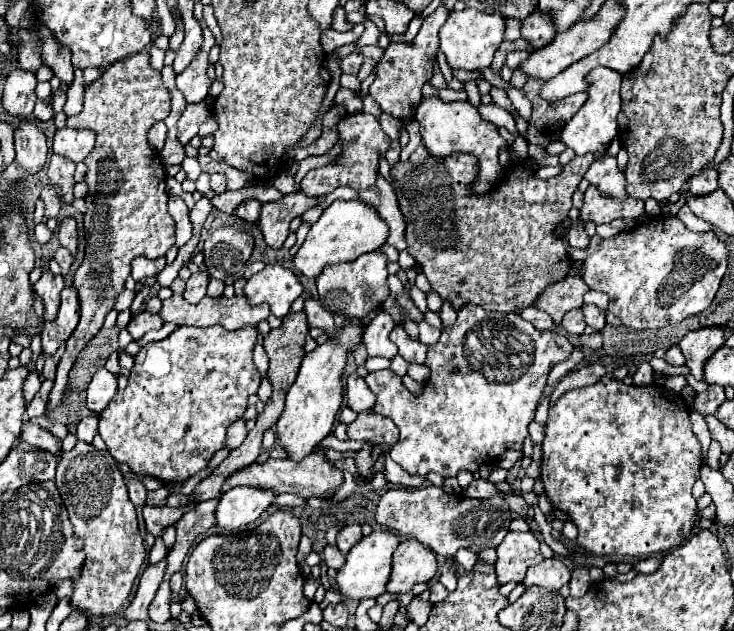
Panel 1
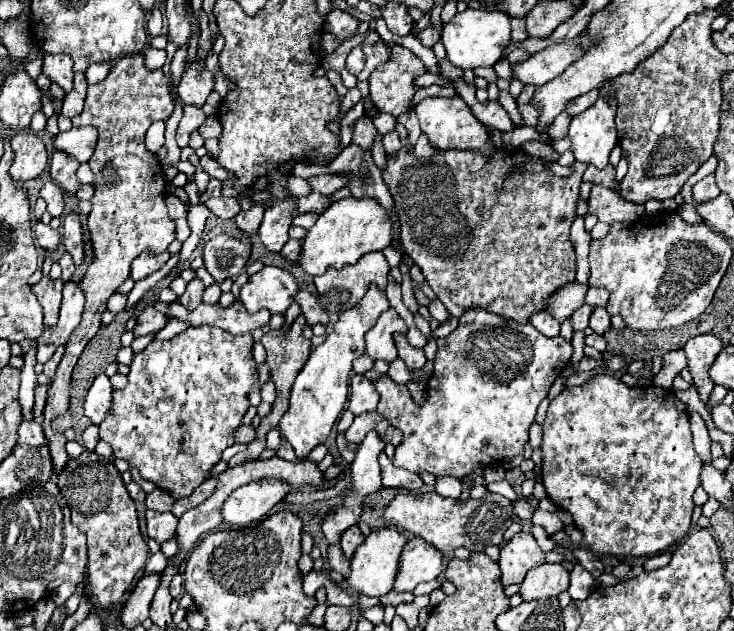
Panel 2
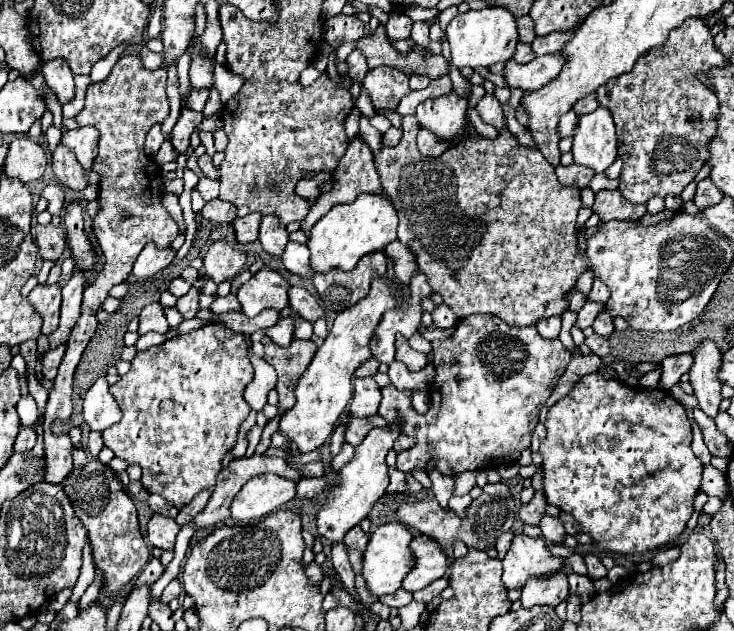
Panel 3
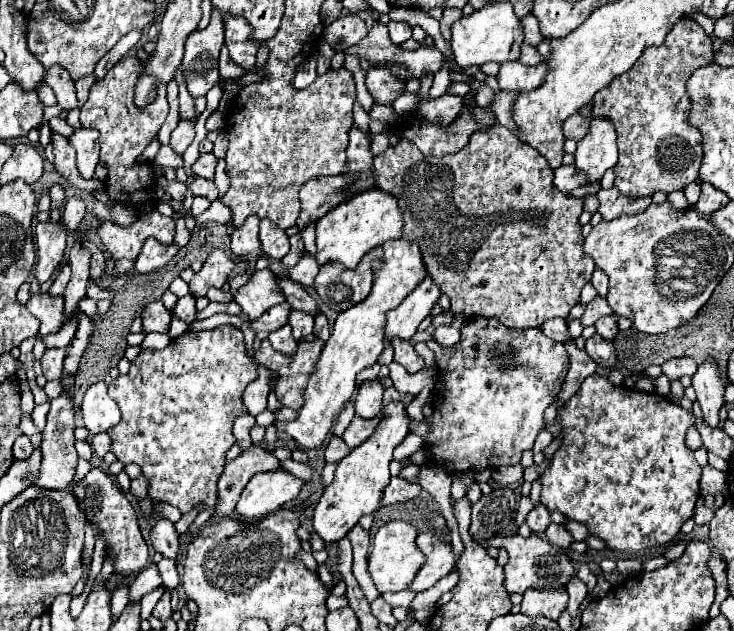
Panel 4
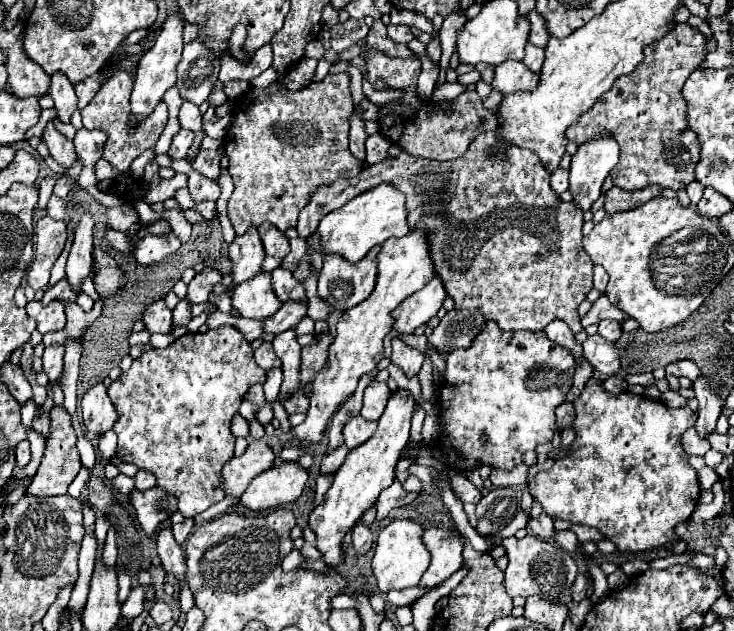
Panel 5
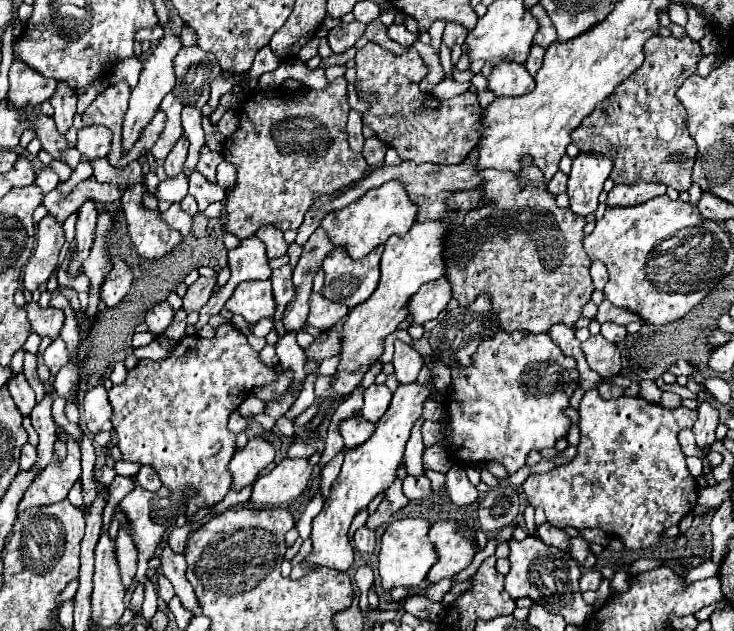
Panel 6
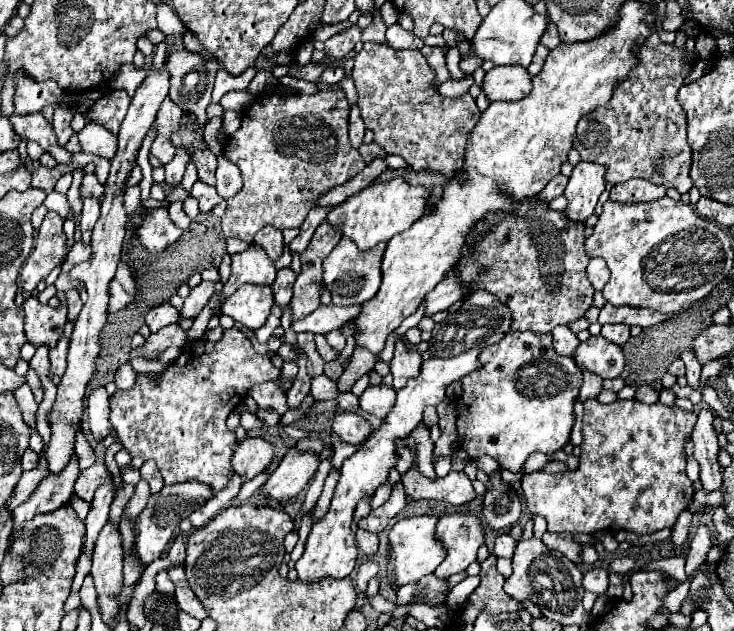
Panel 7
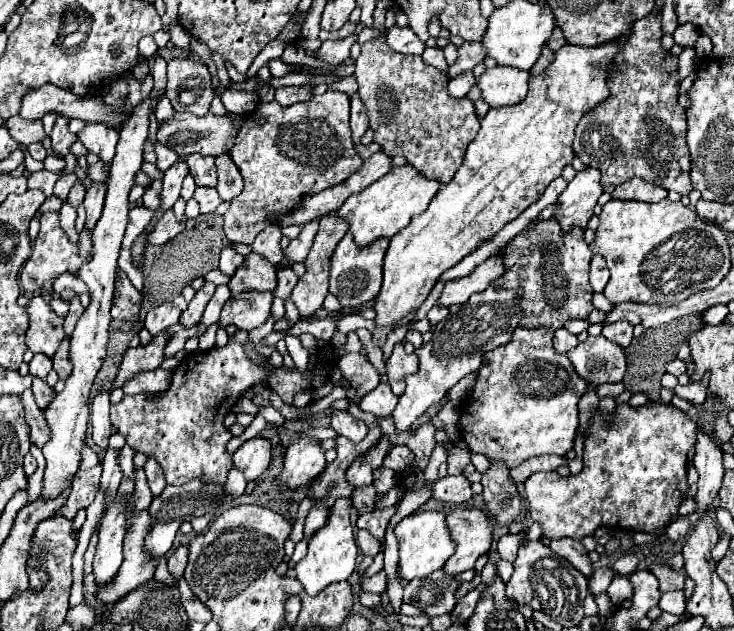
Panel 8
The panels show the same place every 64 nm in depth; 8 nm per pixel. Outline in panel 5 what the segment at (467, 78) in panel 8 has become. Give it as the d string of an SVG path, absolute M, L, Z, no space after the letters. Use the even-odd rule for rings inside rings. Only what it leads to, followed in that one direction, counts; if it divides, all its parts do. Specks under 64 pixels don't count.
M446 82L446 84L438 86L438 88L434 88L432 100L454 100L454 98L458 98L464 92L466 92L466 86L464 84L460 84L460 82L450 84L450 82Z

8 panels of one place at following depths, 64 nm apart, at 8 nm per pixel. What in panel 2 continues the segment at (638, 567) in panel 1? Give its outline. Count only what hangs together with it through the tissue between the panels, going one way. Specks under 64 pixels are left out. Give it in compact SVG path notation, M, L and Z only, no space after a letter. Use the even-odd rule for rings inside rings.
M669 551L662 552L659 555L652 556L648 558L644 564L643 568L645 571L654 571L656 569L666 566L671 560L672 553Z

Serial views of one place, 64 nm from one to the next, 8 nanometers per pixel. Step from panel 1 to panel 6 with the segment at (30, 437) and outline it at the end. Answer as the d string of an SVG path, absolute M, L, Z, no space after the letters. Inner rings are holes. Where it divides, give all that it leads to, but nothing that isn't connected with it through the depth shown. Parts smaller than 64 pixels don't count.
M26 442L26 444L22 446L22 452L20 452L20 468L22 468L22 470L28 470L34 462L36 462L36 448Z

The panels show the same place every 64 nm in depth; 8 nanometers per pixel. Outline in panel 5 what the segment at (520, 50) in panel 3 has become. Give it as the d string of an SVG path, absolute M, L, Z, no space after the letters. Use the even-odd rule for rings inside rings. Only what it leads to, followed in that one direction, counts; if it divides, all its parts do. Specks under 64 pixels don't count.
M526 44L526 56L522 60L532 72L540 72L544 62L544 48L536 48L532 44Z

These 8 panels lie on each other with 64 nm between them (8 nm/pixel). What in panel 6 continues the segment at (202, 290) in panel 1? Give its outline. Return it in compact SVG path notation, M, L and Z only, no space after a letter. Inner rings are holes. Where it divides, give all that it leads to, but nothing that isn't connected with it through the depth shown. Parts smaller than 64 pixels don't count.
M178 308L176 314L174 314L174 322L168 326L168 332L164 332L168 338L172 338L174 342L182 340L186 336L186 312L184 308Z

